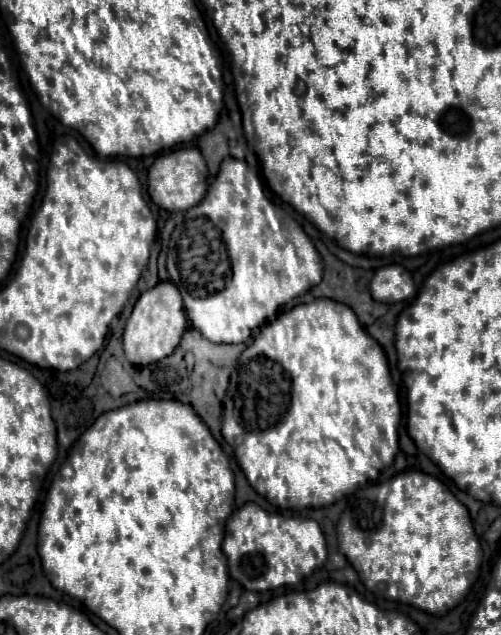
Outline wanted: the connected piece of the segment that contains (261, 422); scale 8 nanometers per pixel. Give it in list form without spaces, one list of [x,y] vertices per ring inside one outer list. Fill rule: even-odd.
[[[315,299],[313,303],[307,303],[307,305],[295,305],[293,309],[278,314],[275,321],[267,323],[259,331],[255,341],[241,353],[237,393],[235,393],[235,385],[231,385],[231,389],[227,389],[223,407],[225,407],[225,413],[223,413],[221,433],[223,433],[225,441],[235,449],[235,457],[237,457],[241,469],[245,471],[247,481],[259,495],[273,501],[281,509],[300,511],[305,508],[331,505],[345,493],[353,491],[357,485],[363,485],[369,479],[377,479],[383,468],[393,463],[399,451],[397,430],[401,408],[395,385],[391,381],[389,367],[387,367],[386,355],[383,353],[381,345],[361,327],[355,313],[347,305],[341,305],[331,299]]]

